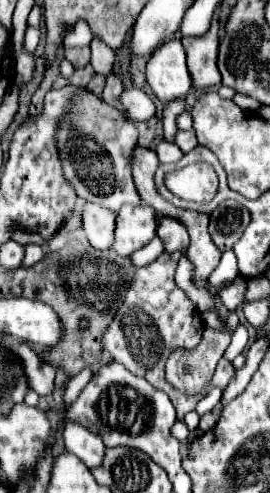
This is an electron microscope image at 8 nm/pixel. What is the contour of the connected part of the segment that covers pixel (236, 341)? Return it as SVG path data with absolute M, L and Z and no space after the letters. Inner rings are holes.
M239 324L239 326L235 328L235 332L233 332L233 340L231 340L231 344L229 344L227 352L225 352L225 358L227 358L227 360L233 360L235 356L239 356L239 354L243 352L243 348L245 348L247 342L243 342L245 338L243 338L241 334L243 334L243 336L247 334L247 330L245 330L243 324Z

